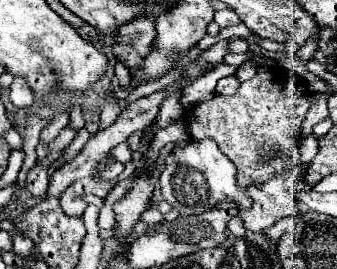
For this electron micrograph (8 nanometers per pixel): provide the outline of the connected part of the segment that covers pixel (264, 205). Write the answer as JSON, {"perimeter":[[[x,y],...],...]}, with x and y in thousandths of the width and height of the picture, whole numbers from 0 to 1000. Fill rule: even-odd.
{"perimeter":[[[819,654],[789,684],[742,691],[742,706],[730,714],[754,743],[754,758],[748,773],[718,781],[712,810],[724,825],[724,848],[742,862],[789,862],[789,848],[801,848],[807,833],[884,796],[884,773],[855,766],[855,736],[843,736],[849,654]]]}

